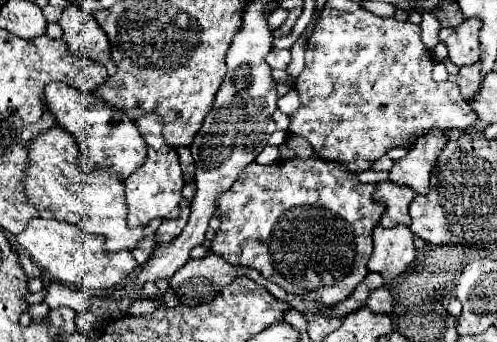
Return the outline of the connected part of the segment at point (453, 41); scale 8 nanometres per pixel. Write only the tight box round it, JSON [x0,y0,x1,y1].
[445,17,481,67]

